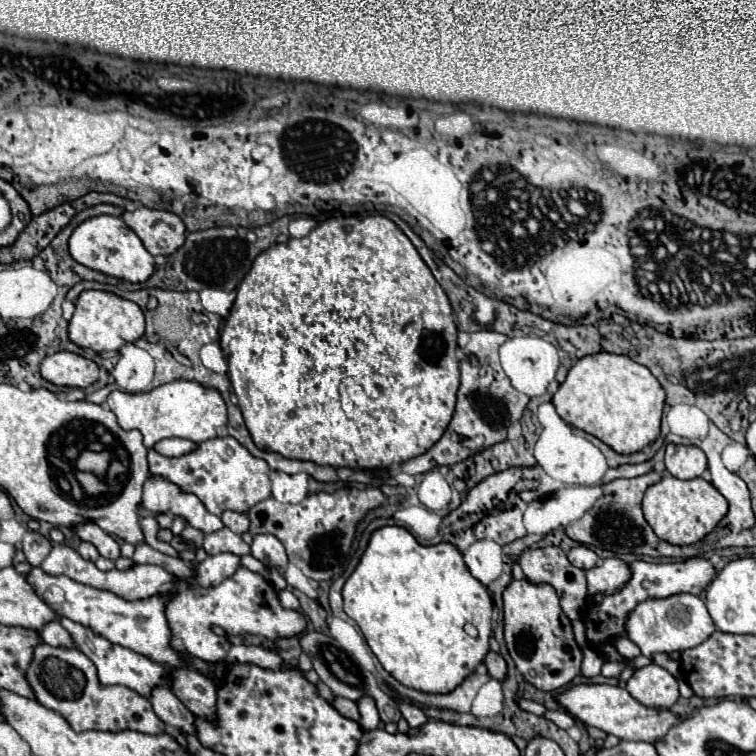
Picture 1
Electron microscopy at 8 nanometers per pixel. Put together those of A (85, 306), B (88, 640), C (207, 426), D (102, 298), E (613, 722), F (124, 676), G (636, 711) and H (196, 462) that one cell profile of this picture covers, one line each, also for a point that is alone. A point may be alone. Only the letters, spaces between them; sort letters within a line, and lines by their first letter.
A D
B F
C
E G
H

